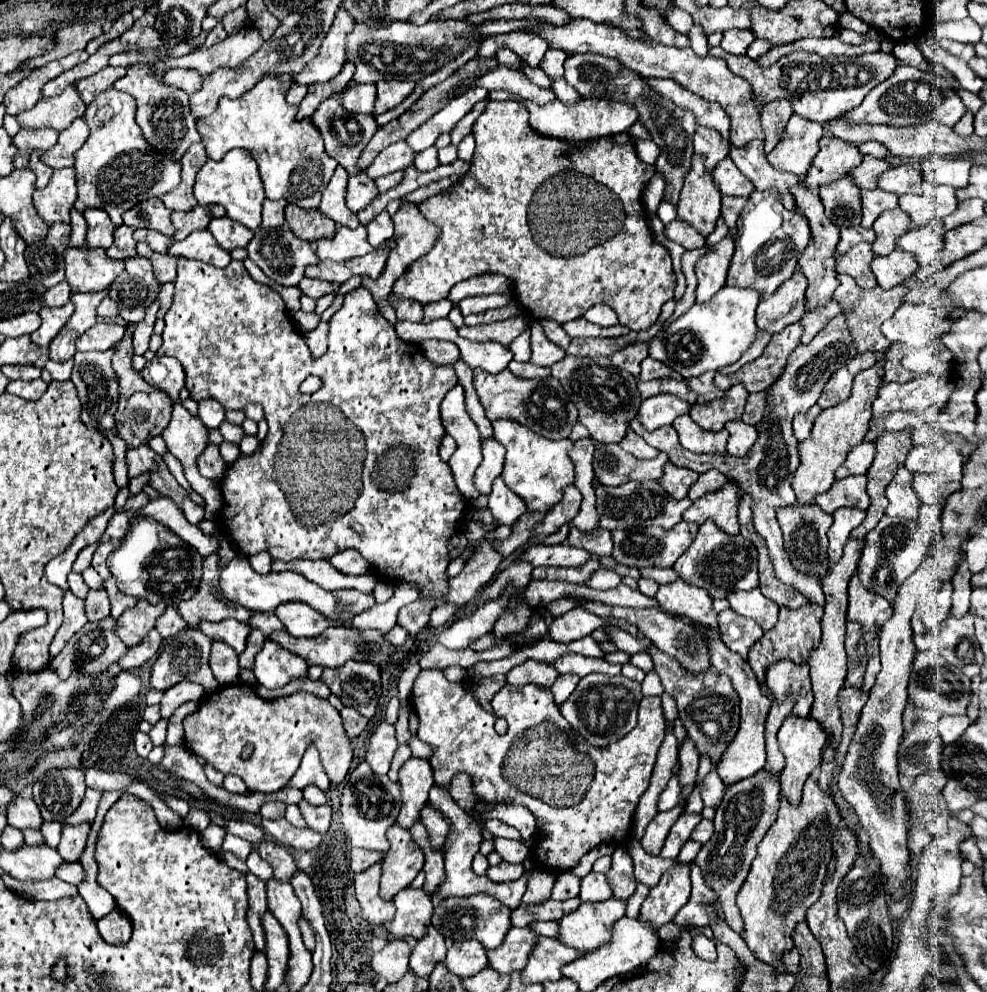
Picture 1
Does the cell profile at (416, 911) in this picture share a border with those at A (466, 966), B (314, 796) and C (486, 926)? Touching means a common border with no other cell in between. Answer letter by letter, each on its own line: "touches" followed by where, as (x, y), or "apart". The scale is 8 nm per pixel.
A: apart
B: apart
C: touches (431, 915)

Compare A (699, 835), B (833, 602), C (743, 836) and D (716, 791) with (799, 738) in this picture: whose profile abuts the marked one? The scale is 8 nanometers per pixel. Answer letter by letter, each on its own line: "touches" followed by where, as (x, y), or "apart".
A: apart
B: touches (821, 726)
C: touches (779, 785)
D: apart

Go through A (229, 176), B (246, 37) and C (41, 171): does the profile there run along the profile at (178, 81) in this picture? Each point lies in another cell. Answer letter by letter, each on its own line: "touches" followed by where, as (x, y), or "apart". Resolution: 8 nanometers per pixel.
A: apart
B: touches (184, 68)
C: apart

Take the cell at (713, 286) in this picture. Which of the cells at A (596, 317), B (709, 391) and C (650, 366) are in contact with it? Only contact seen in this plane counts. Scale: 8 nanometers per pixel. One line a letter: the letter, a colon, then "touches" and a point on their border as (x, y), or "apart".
A: apart
B: apart
C: apart

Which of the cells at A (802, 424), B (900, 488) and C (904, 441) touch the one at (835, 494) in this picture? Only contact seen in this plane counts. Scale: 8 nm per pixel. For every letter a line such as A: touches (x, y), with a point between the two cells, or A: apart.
A: apart
B: apart
C: touches (867, 492)

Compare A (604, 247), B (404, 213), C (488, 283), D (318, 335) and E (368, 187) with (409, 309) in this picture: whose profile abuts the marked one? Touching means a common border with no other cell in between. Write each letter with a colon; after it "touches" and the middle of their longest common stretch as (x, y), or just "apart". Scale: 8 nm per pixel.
A: touches (408, 298)
B: touches (391, 306)
C: apart
D: apart
E: apart

